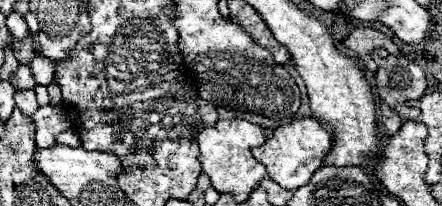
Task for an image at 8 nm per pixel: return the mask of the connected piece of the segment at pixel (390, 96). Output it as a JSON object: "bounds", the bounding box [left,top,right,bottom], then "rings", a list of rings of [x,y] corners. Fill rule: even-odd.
{"bounds":[372,50,426,120],"rings":[[[386,50],[372,52],[376,62],[376,88],[378,96],[404,120],[414,120],[418,116],[416,108],[408,108],[408,100],[418,100],[426,90],[424,70],[408,60],[406,56],[392,56]]]}

